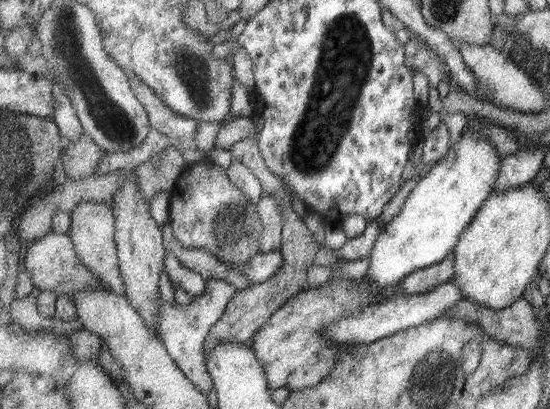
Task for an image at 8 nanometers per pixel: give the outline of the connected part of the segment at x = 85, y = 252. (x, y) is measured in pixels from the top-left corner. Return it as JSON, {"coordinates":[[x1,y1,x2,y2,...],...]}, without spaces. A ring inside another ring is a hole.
{"coordinates":[[87,201,81,202,71,210,72,225,69,235,75,243,75,250,79,258,90,268,93,275,109,289,119,295,126,294,126,283,123,281,116,242,116,218,111,203]]}

